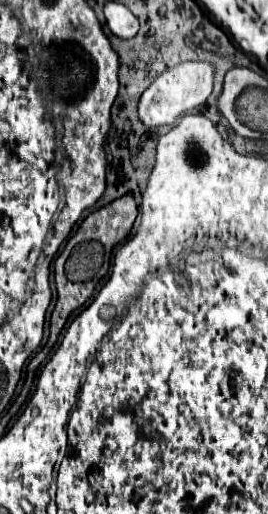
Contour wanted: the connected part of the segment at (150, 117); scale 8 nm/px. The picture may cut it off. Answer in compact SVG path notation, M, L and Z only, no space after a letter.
M183 62L183 64L163 72L143 92L143 96L139 98L139 106L137 106L139 108L139 120L147 128L169 126L181 114L187 114L189 110L205 104L211 90L213 90L213 66L209 62Z

